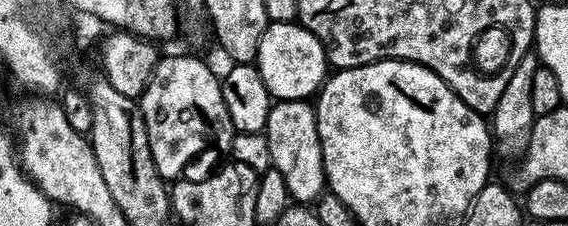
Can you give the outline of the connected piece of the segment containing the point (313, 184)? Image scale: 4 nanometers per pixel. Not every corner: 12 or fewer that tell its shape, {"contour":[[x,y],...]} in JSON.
{"contour":[[273,102],[272,167],[300,205],[326,184],[315,106]]}

